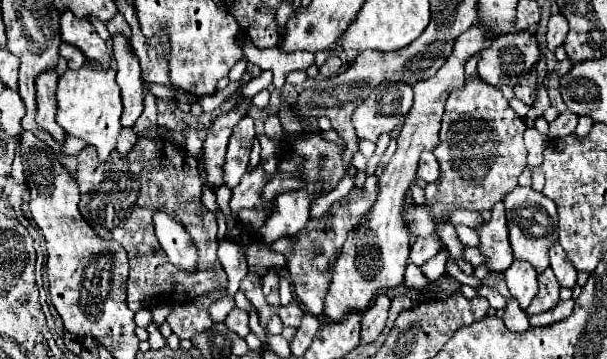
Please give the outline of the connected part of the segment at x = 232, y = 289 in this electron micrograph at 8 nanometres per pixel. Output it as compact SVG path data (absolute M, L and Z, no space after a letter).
M222 244L218 248L218 258L222 268L228 274L228 290L226 290L226 298L234 298L234 294L240 290L240 282L242 278L248 274L248 264L246 264L246 256L244 252L236 246L236 244Z

